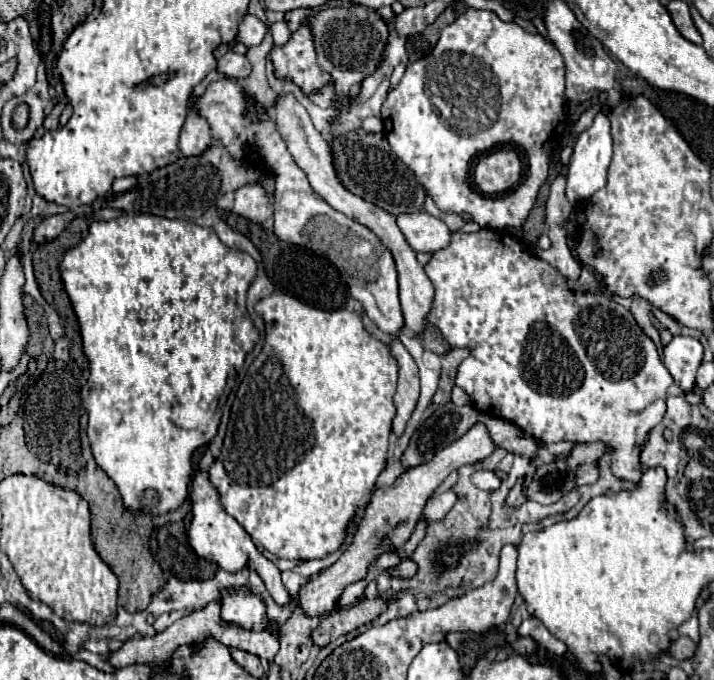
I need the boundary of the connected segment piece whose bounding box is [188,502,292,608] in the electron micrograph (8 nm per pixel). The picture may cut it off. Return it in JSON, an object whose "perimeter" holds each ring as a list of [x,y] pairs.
{"perimeter":[[[220,502],[218,504],[194,504],[194,518],[192,518],[192,524],[188,530],[188,538],[190,538],[190,546],[194,548],[194,552],[198,556],[216,562],[218,566],[222,566],[228,572],[238,572],[244,566],[254,568],[258,572],[258,576],[264,580],[272,600],[282,608],[286,608],[290,604],[292,596],[280,578],[280,570],[256,550],[248,532],[230,514],[226,514],[226,510],[222,508]]]}

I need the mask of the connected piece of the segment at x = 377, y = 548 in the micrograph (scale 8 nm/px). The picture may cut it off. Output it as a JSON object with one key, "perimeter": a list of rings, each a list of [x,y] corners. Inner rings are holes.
{"perimeter":[[[472,426],[462,438],[458,438],[456,442],[452,442],[450,446],[446,446],[438,454],[434,454],[434,458],[430,462],[424,462],[422,466],[408,468],[402,476],[398,476],[398,480],[390,488],[388,486],[376,488],[372,494],[372,500],[364,512],[364,518],[354,532],[352,544],[346,548],[346,552],[340,556],[340,560],[334,566],[326,568],[316,578],[312,578],[306,586],[300,588],[300,604],[302,604],[304,612],[308,616],[322,616],[322,614],[334,612],[334,604],[348,584],[362,580],[368,572],[368,566],[380,554],[404,546],[404,542],[410,538],[416,522],[422,518],[422,510],[424,510],[428,498],[444,482],[444,478],[450,472],[454,472],[466,464],[478,464],[478,462],[486,460],[494,450],[496,450],[496,442],[490,438],[486,426]]]}

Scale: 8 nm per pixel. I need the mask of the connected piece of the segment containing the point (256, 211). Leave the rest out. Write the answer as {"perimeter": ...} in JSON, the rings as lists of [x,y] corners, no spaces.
{"perimeter":[[[260,184],[242,186],[234,192],[234,196],[236,196],[234,212],[252,222],[264,222],[274,212],[274,204],[268,198],[268,192],[264,190],[264,186]]]}

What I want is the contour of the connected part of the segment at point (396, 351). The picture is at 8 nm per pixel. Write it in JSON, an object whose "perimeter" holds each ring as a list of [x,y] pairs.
{"perimeter":[[[394,340],[390,344],[392,356],[398,360],[398,390],[394,396],[396,404],[396,416],[394,416],[394,434],[402,436],[406,430],[406,424],[416,408],[416,402],[420,398],[420,378],[418,368],[408,354],[408,350],[402,346],[400,340]]]}

